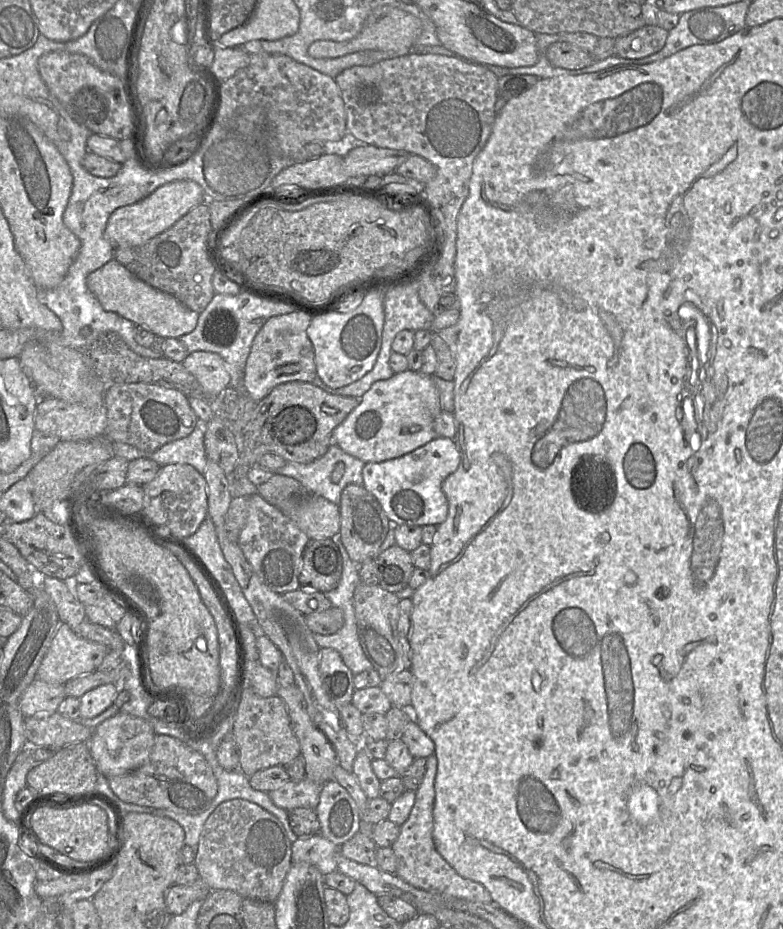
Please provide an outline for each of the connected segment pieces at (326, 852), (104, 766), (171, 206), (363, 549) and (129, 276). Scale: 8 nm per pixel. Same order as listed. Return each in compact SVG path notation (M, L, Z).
M320 833L312 836L300 836L292 844L292 864L309 863L325 876L337 870L337 854L340 852L340 847Z
M119 711L98 725L88 741L97 771L106 778L122 776L145 764L155 744L155 732L144 719Z
M191 180L169 182L141 201L116 209L109 217L104 238L116 248L137 247L166 231L204 201L202 187Z
M349 484L341 493L339 508L339 534L350 558L357 564L361 564L368 558L377 558L380 547L391 528L391 522L378 500L363 485Z
M114 258L90 273L86 284L104 310L144 327L155 336L180 338L192 332L197 325L199 313L183 305L174 296L141 281Z

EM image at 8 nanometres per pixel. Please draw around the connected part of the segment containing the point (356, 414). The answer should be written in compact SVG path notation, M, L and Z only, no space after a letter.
M410 369L374 382L360 403L333 430L333 443L363 462L383 462L405 455L435 437L433 423L442 411L432 376Z

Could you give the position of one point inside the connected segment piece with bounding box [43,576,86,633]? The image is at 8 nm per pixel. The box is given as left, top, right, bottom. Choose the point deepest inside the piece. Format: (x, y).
(71, 611)

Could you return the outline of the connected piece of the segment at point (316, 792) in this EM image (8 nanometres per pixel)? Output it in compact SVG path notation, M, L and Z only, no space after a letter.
M308 778L294 782L289 780L277 790L269 792L272 802L280 808L289 811L294 808L309 808L315 810L320 801L323 785Z

